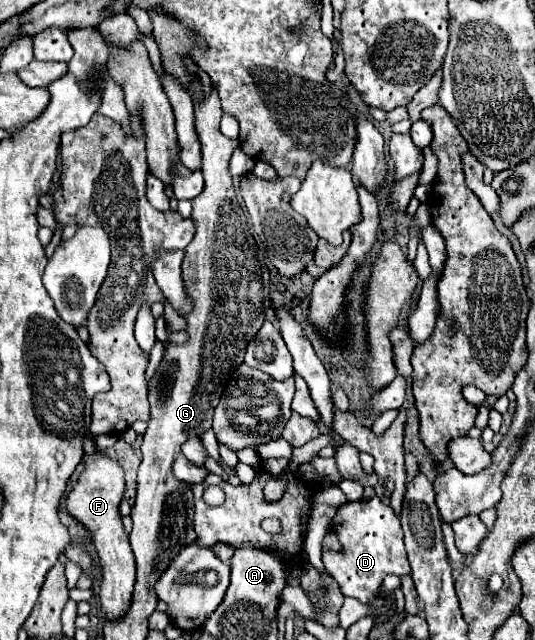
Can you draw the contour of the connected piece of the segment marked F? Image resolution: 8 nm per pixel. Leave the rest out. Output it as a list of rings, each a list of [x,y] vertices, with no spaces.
[[[87,431],[85,471],[81,473],[73,491],[67,495],[67,513],[85,525],[97,549],[97,557],[101,563],[99,603],[105,623],[119,621],[127,613],[135,585],[135,559],[131,553],[129,535],[123,531],[123,523],[119,517],[119,503],[123,499],[123,489],[125,489],[125,473],[121,465],[115,459],[101,455]]]

